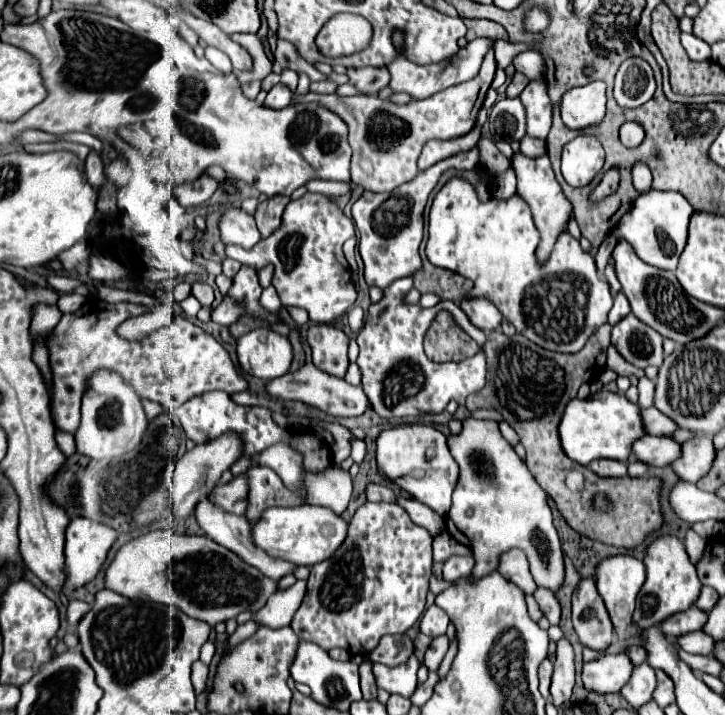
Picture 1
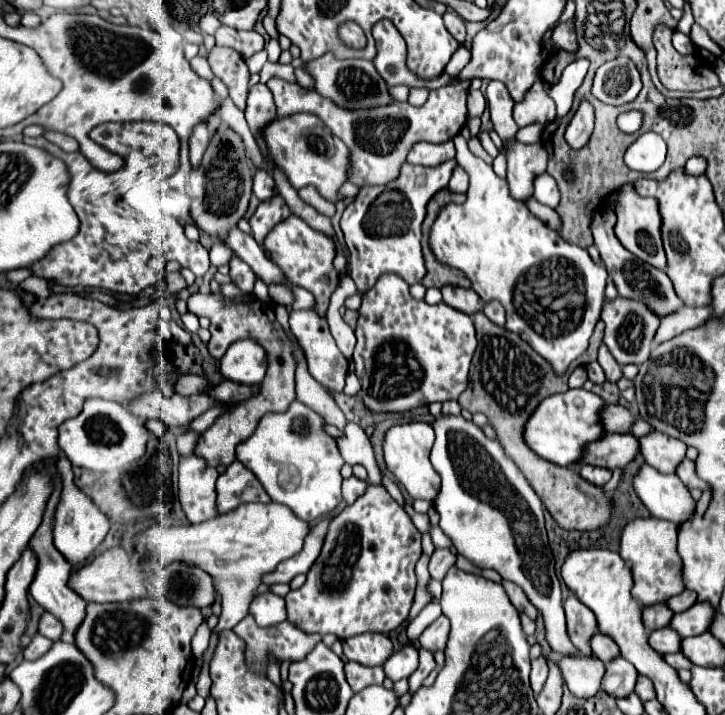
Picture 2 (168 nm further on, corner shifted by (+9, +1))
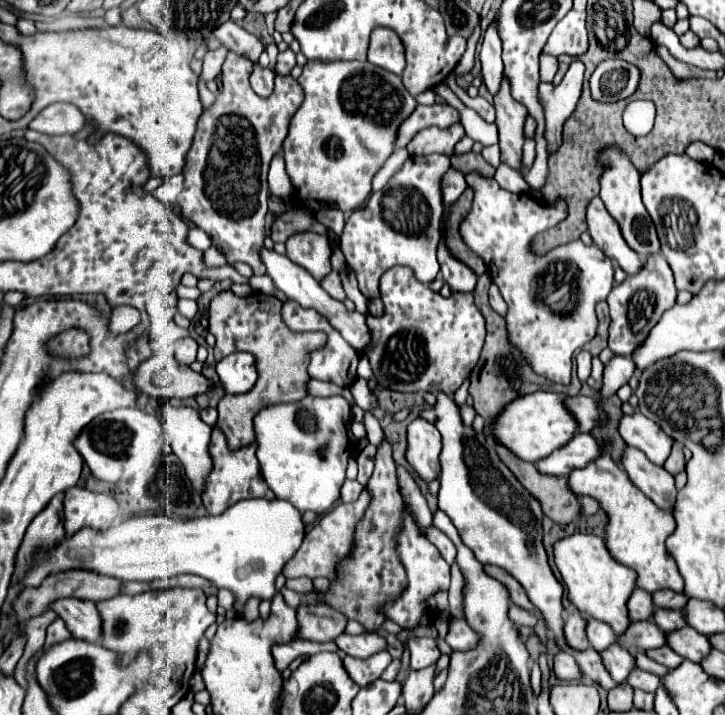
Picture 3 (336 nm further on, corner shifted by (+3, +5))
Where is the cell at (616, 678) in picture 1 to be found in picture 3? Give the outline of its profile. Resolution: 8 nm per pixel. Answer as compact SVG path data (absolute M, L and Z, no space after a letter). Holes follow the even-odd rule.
M557 652L553 656L553 674L559 680L579 680L581 678L581 672L579 672L575 658L567 652Z

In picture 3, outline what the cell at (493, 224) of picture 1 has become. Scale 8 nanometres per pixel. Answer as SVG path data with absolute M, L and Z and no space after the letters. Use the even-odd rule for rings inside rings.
M467 174L465 180L475 190L475 198L471 212L461 222L461 236L463 242L485 260L493 282L507 302L505 320L509 342L517 350L523 350L523 358L531 362L537 374L551 382L569 384L573 352L595 336L595 304L606 300L613 288L611 260L595 244L585 246L581 240L557 246L549 254L537 258L529 250L529 244L539 232L566 218L565 200L547 204L525 192L513 194L499 188L493 178L483 178L479 174Z

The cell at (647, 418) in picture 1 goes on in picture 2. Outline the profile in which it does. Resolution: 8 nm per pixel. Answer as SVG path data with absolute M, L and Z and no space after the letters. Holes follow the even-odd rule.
M605 406L603 412L601 412L601 422L605 426L607 432L631 432L633 424L635 424L637 416L631 414L631 410L627 410L625 406Z

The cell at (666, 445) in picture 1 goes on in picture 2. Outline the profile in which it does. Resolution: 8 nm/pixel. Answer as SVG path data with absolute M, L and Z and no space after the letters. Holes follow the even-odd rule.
M605 434L601 440L593 442L585 450L585 458L581 464L605 466L605 468L625 468L635 456L641 454L639 440L629 434Z

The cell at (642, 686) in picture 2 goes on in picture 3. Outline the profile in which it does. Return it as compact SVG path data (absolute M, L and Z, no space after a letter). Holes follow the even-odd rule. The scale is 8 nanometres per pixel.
M631 670L631 674L627 676L627 684L631 688L639 688L645 692L655 692L659 688L659 676L651 674L651 672L643 672L643 670Z

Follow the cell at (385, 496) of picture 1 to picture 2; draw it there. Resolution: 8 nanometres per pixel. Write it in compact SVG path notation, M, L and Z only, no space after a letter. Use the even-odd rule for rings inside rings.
M351 476L343 480L343 498L347 504L353 504L365 490L367 490L367 480L359 480L357 476Z

